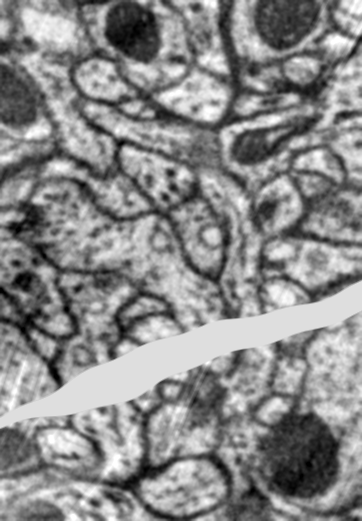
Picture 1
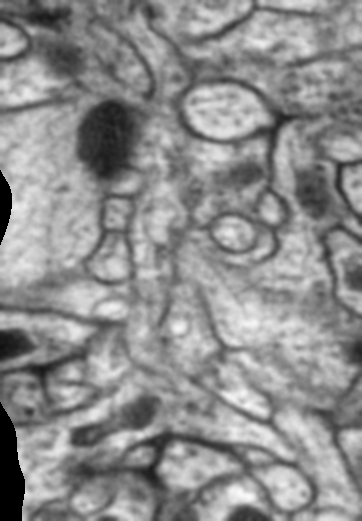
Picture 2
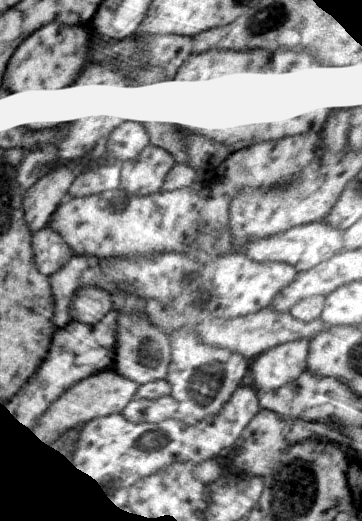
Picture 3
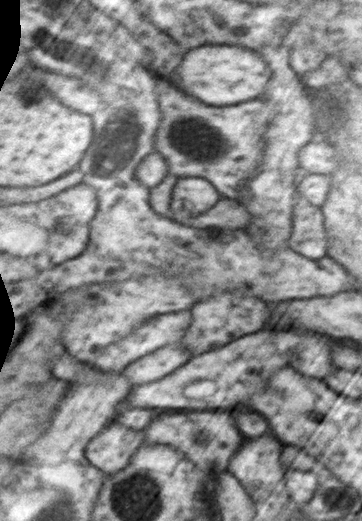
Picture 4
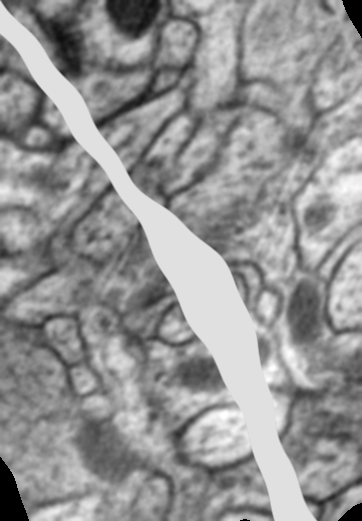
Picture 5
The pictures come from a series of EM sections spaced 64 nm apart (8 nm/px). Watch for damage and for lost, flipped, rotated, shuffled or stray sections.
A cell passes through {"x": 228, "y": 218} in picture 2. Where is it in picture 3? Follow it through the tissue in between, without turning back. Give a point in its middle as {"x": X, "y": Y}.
{"x": 147, "y": 173}

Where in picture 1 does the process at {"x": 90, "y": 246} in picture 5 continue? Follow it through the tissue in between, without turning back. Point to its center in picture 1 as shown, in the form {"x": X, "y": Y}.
{"x": 202, "y": 236}

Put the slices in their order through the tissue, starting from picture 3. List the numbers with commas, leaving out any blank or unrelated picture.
3, 1, 2, 5, 4

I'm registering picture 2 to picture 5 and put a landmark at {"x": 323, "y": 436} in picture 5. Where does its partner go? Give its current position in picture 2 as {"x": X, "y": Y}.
{"x": 283, "y": 69}

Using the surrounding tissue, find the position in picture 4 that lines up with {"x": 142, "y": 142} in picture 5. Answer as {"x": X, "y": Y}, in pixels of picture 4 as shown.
{"x": 183, "y": 372}

